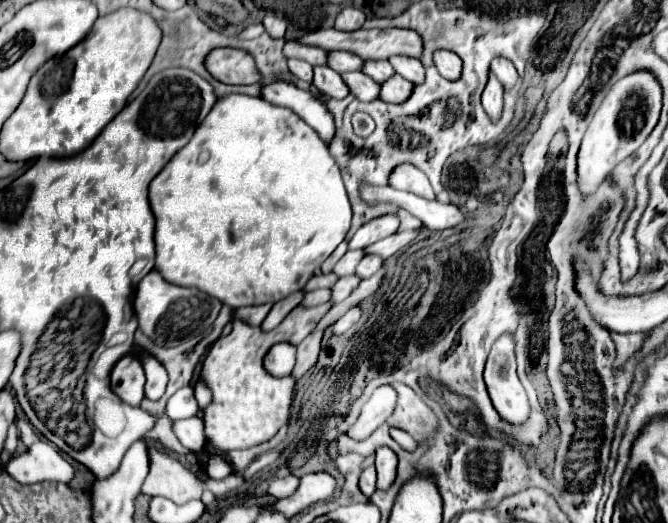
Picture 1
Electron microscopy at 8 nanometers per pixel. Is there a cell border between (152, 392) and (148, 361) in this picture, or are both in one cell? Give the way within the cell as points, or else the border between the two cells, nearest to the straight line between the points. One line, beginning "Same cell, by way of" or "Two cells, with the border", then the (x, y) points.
Same cell, by way of (159, 388)

